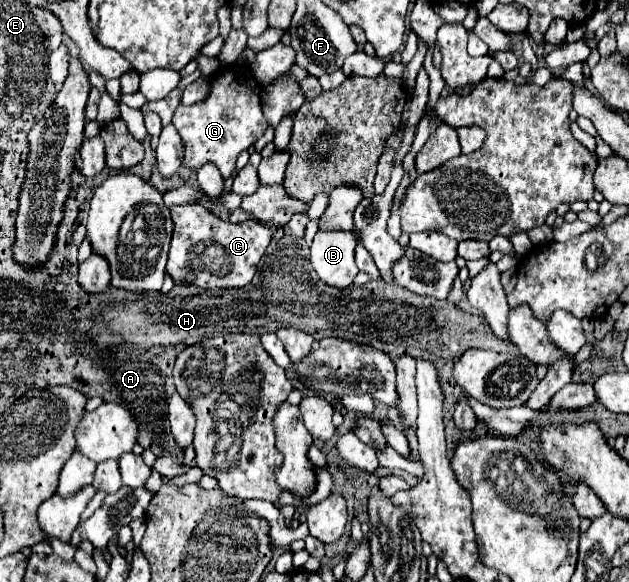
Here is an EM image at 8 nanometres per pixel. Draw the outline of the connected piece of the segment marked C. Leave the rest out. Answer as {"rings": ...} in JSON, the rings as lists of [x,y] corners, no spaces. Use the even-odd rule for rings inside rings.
{"rings":[[[172,205],[170,215],[174,221],[174,233],[172,233],[166,273],[172,277],[174,283],[184,281],[202,289],[240,289],[252,281],[252,277],[256,275],[256,267],[272,239],[272,231],[266,225],[258,221],[244,221],[238,225],[224,223],[200,205]]]}

